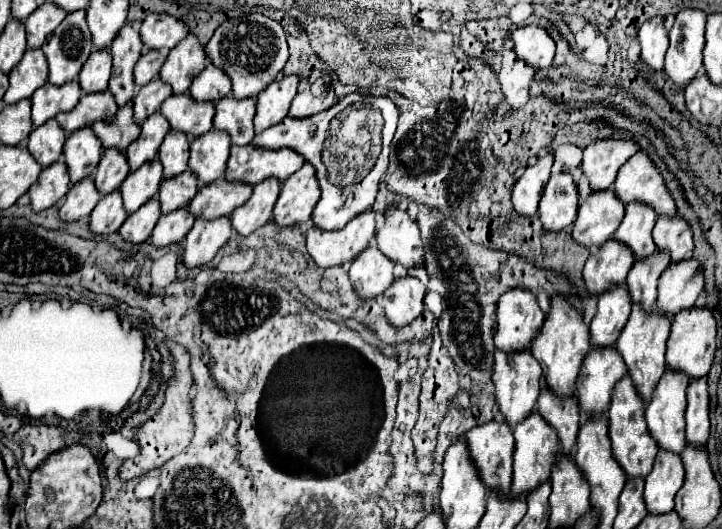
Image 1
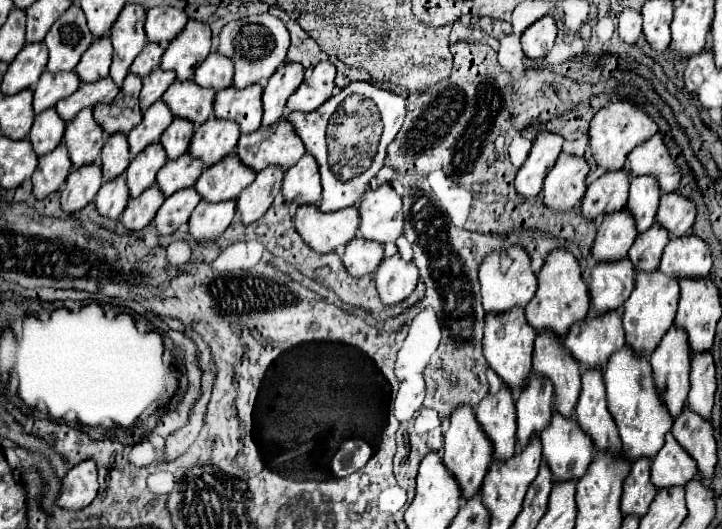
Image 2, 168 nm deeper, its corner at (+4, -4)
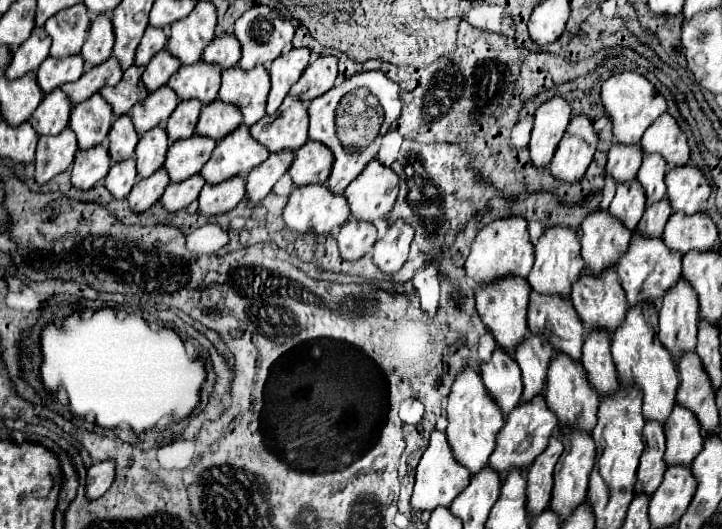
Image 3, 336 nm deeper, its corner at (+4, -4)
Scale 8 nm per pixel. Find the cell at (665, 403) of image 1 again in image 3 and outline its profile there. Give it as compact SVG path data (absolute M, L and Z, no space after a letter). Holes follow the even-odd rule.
M684 279L664 295L658 311L658 339L664 349L678 363L686 353L696 349L696 323L698 323L698 305L696 293Z

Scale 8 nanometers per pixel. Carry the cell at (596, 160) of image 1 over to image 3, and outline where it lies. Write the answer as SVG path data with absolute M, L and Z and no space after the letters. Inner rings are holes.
M616 73L602 85L602 105L612 123L614 141L620 145L636 145L642 133L666 111L666 99L656 93L654 85L640 73Z

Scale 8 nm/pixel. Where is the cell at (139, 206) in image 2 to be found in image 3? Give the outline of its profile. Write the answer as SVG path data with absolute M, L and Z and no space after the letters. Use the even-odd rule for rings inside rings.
M164 169L156 171L156 173L150 175L148 179L140 179L140 181L132 187L132 191L130 191L130 195L128 195L128 203L130 203L132 211L144 213L144 211L150 209L154 203L158 203L160 197L162 197L162 193L164 193L164 189L168 187L168 183L170 183L170 181L168 181L168 173L166 173Z

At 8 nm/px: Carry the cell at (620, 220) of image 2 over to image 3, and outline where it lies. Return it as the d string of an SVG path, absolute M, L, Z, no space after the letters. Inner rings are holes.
M632 181L616 187L616 197L612 199L608 211L614 219L620 219L626 229L634 231L644 209L646 209L644 189L640 187L638 181Z

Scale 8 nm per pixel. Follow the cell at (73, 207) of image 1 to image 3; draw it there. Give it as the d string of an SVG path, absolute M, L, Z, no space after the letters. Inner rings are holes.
M104 145L92 147L88 151L78 151L72 163L72 185L80 191L88 191L106 177L108 169L110 157Z

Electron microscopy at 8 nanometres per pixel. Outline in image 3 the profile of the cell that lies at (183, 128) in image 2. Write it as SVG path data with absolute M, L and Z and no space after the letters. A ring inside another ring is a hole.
M190 99L188 103L178 103L176 111L170 115L170 119L166 123L166 133L168 133L170 141L188 139L194 135L200 109L202 107L200 107L200 103L196 103L196 99Z

